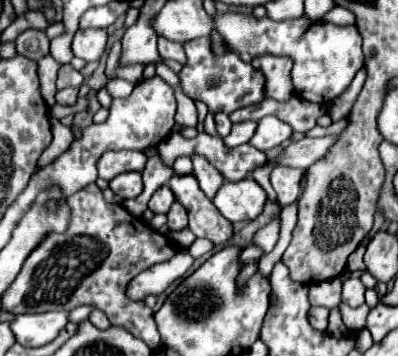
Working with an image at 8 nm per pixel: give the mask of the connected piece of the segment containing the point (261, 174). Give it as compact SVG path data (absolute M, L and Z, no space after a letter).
M269 164L256 169L252 176L254 180L267 192L268 199L277 203L277 196L270 183L270 174L275 168L274 164Z

